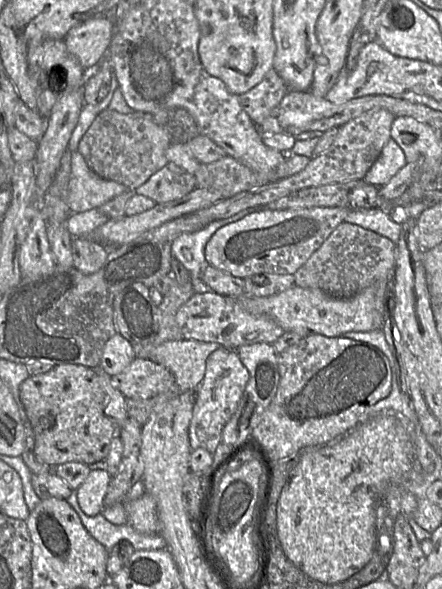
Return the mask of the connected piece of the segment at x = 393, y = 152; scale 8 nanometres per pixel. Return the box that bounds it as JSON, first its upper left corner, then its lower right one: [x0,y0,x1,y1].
[363,139,406,187]

